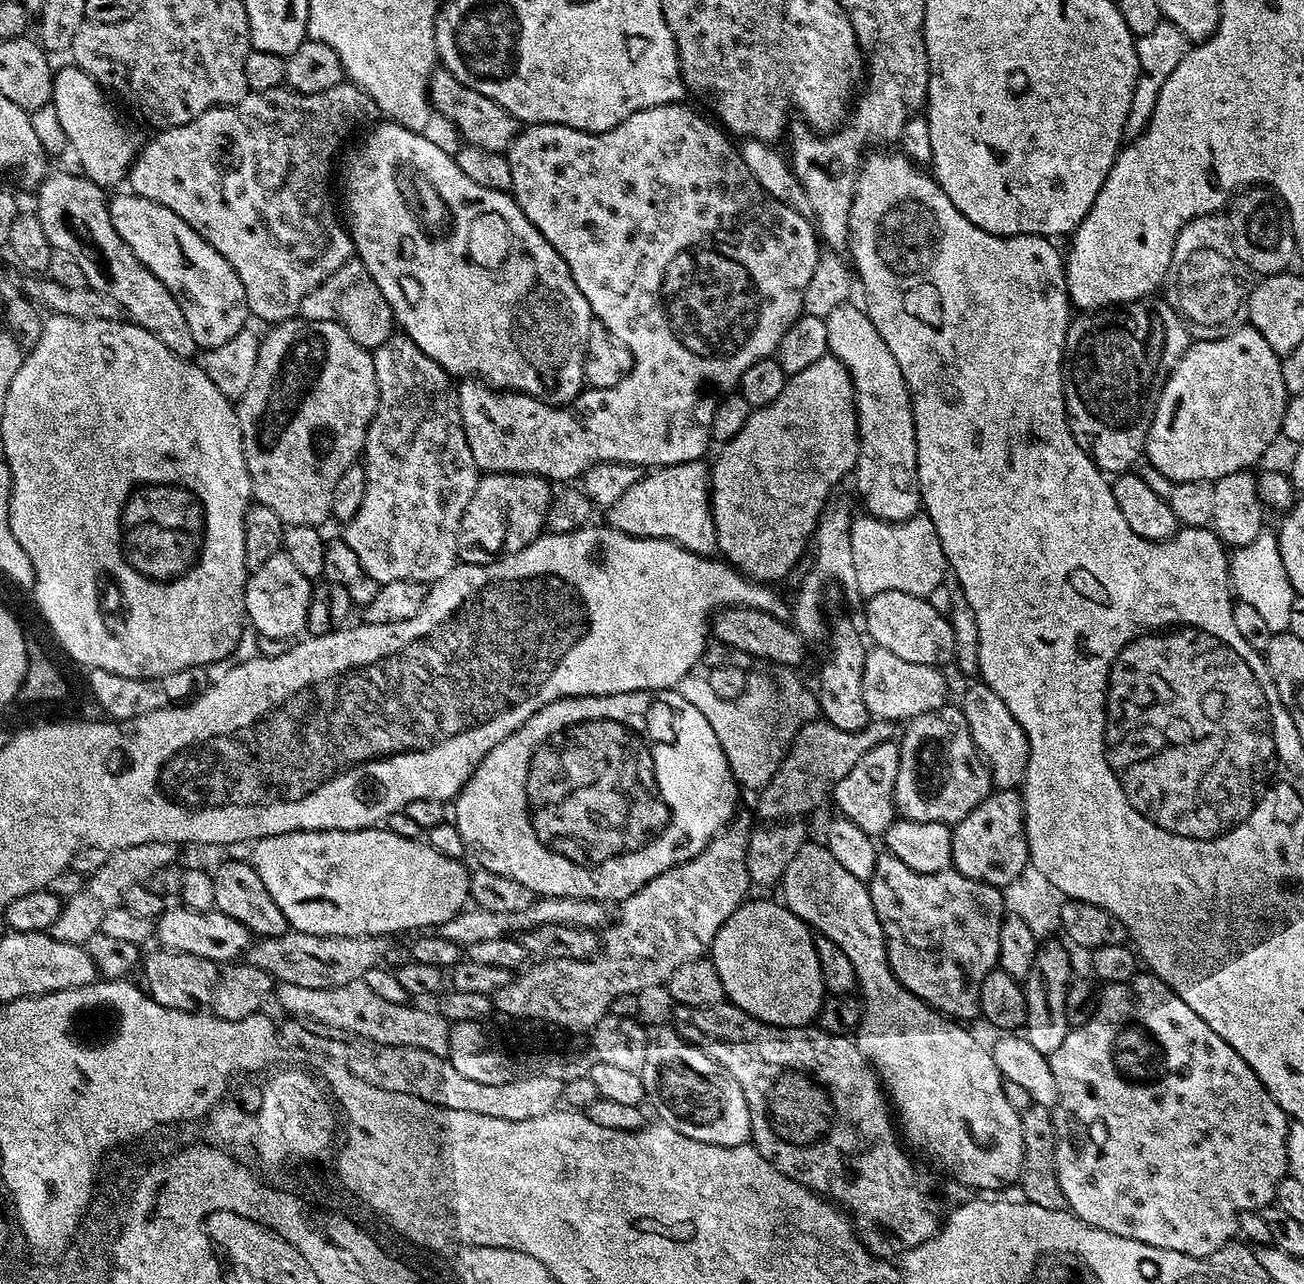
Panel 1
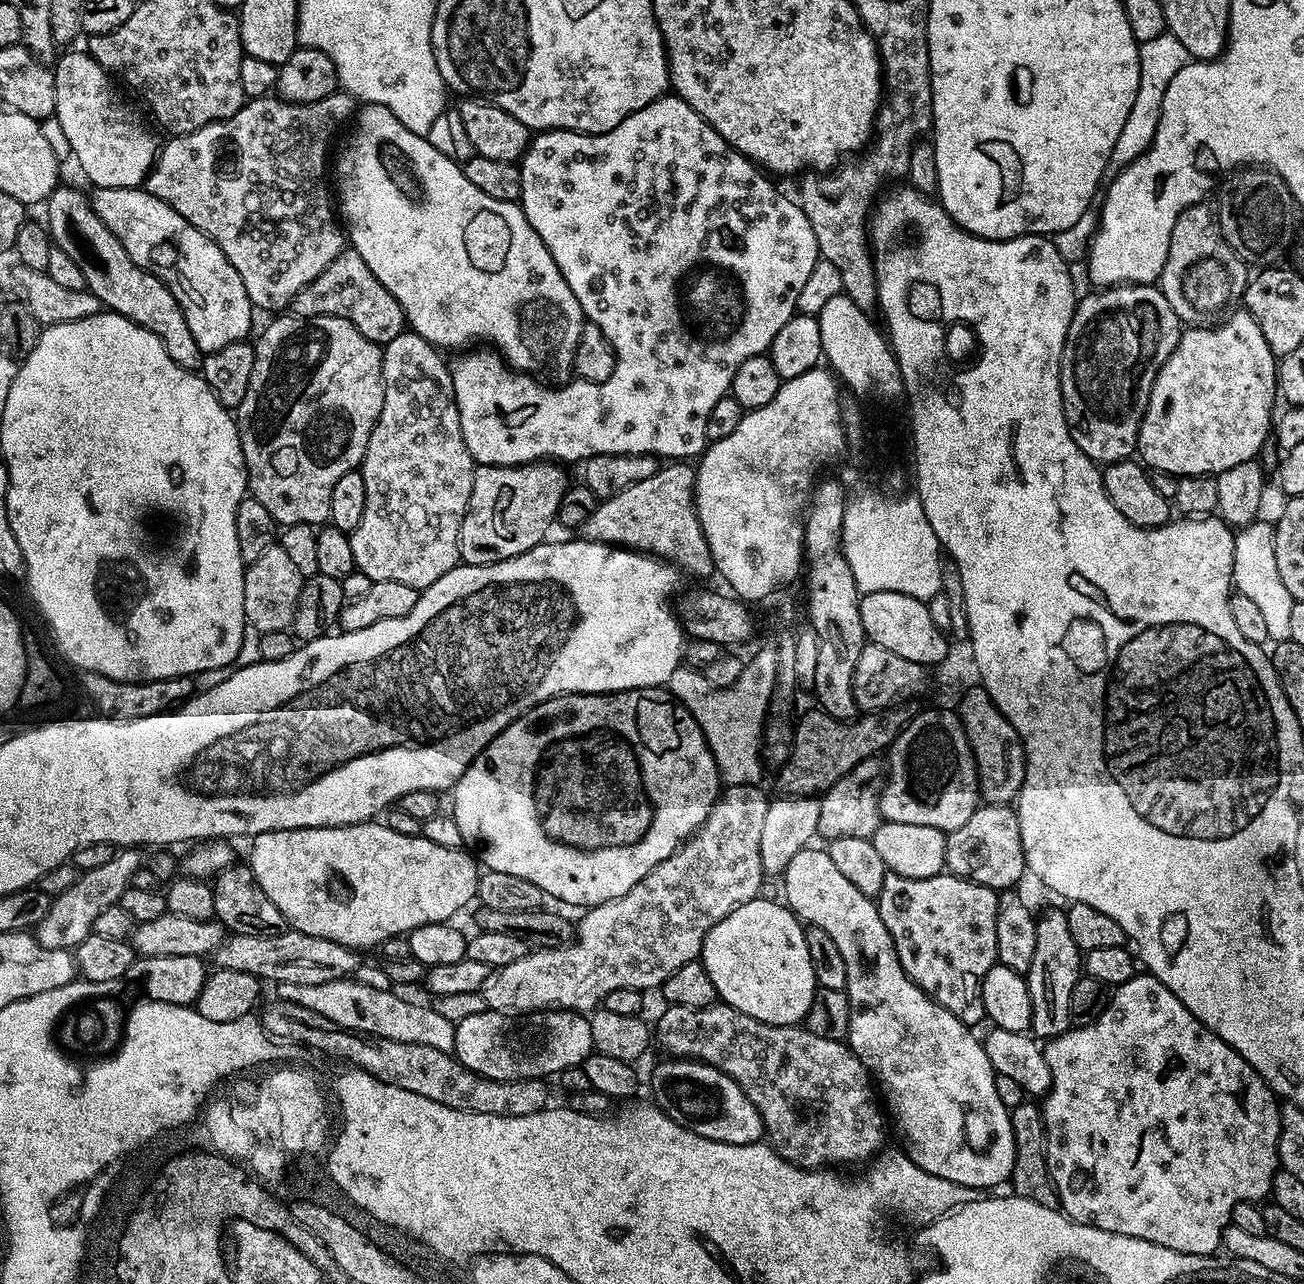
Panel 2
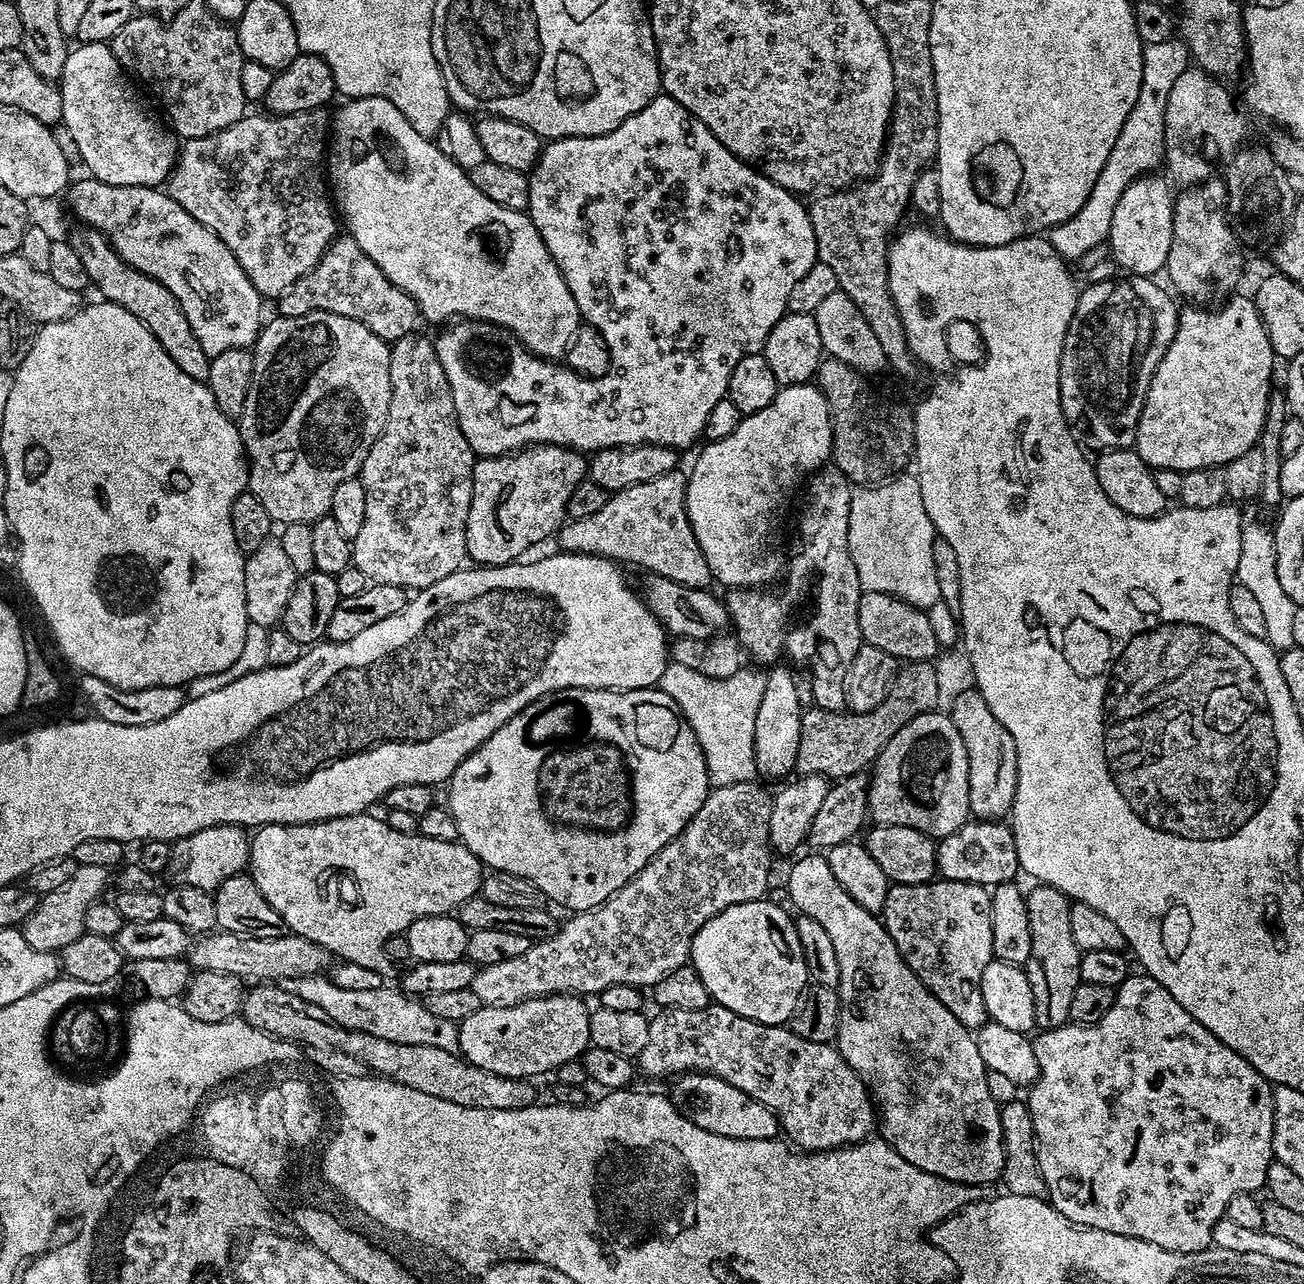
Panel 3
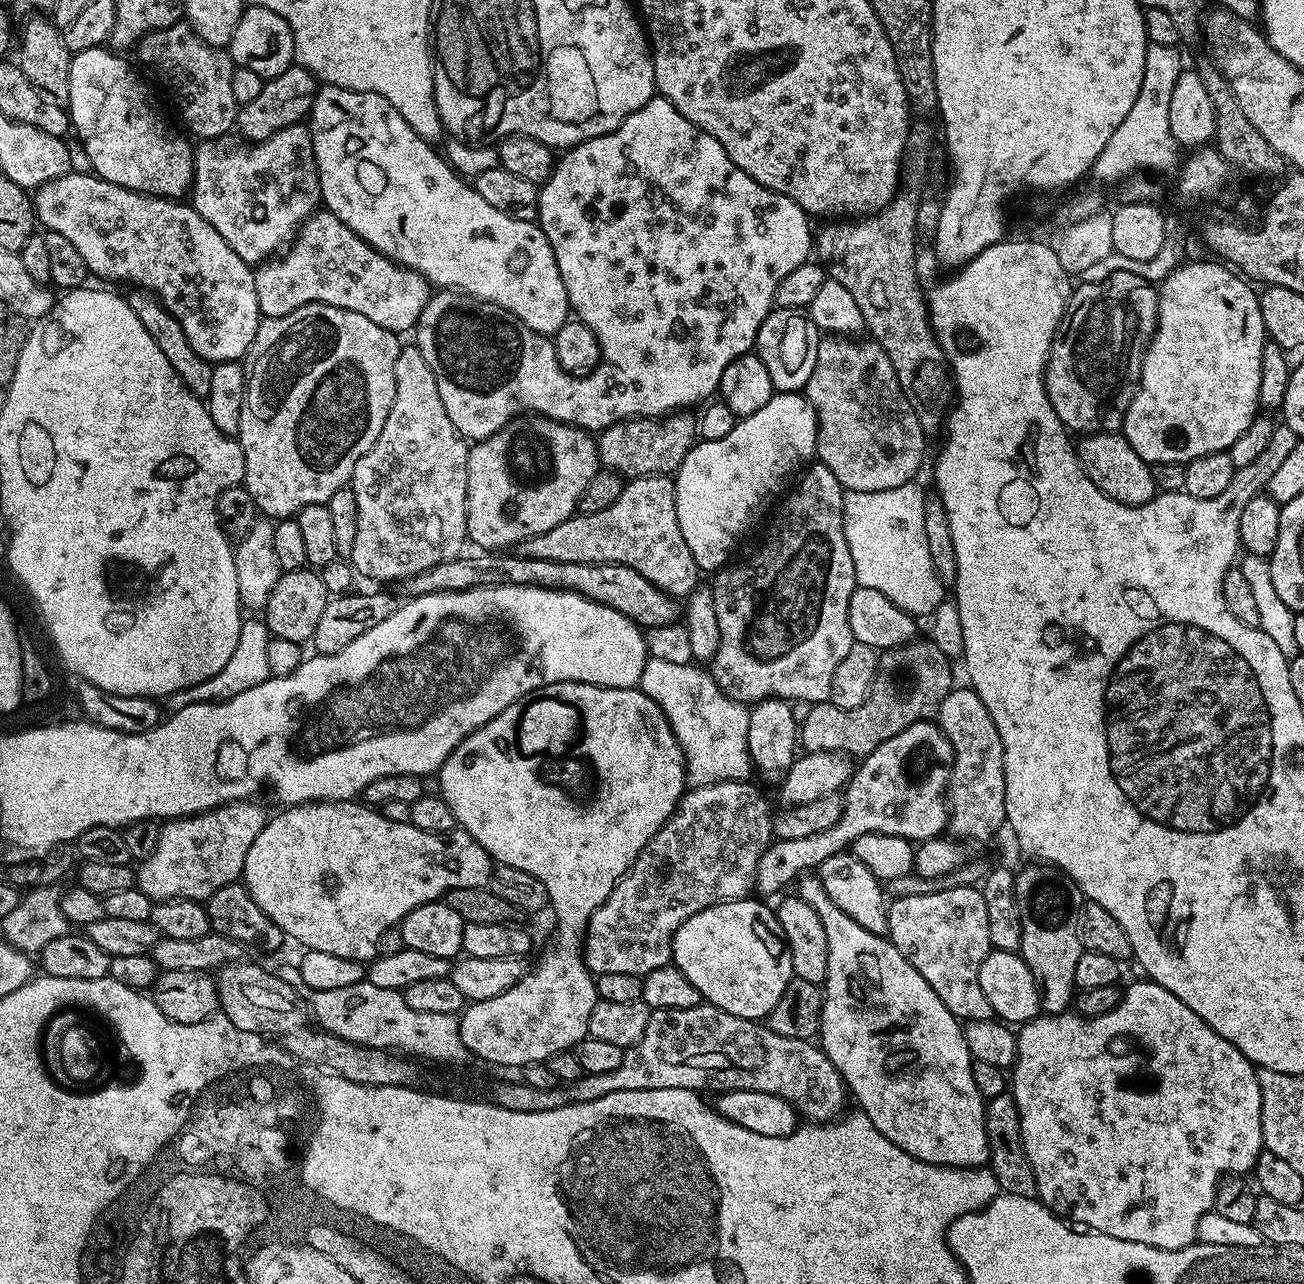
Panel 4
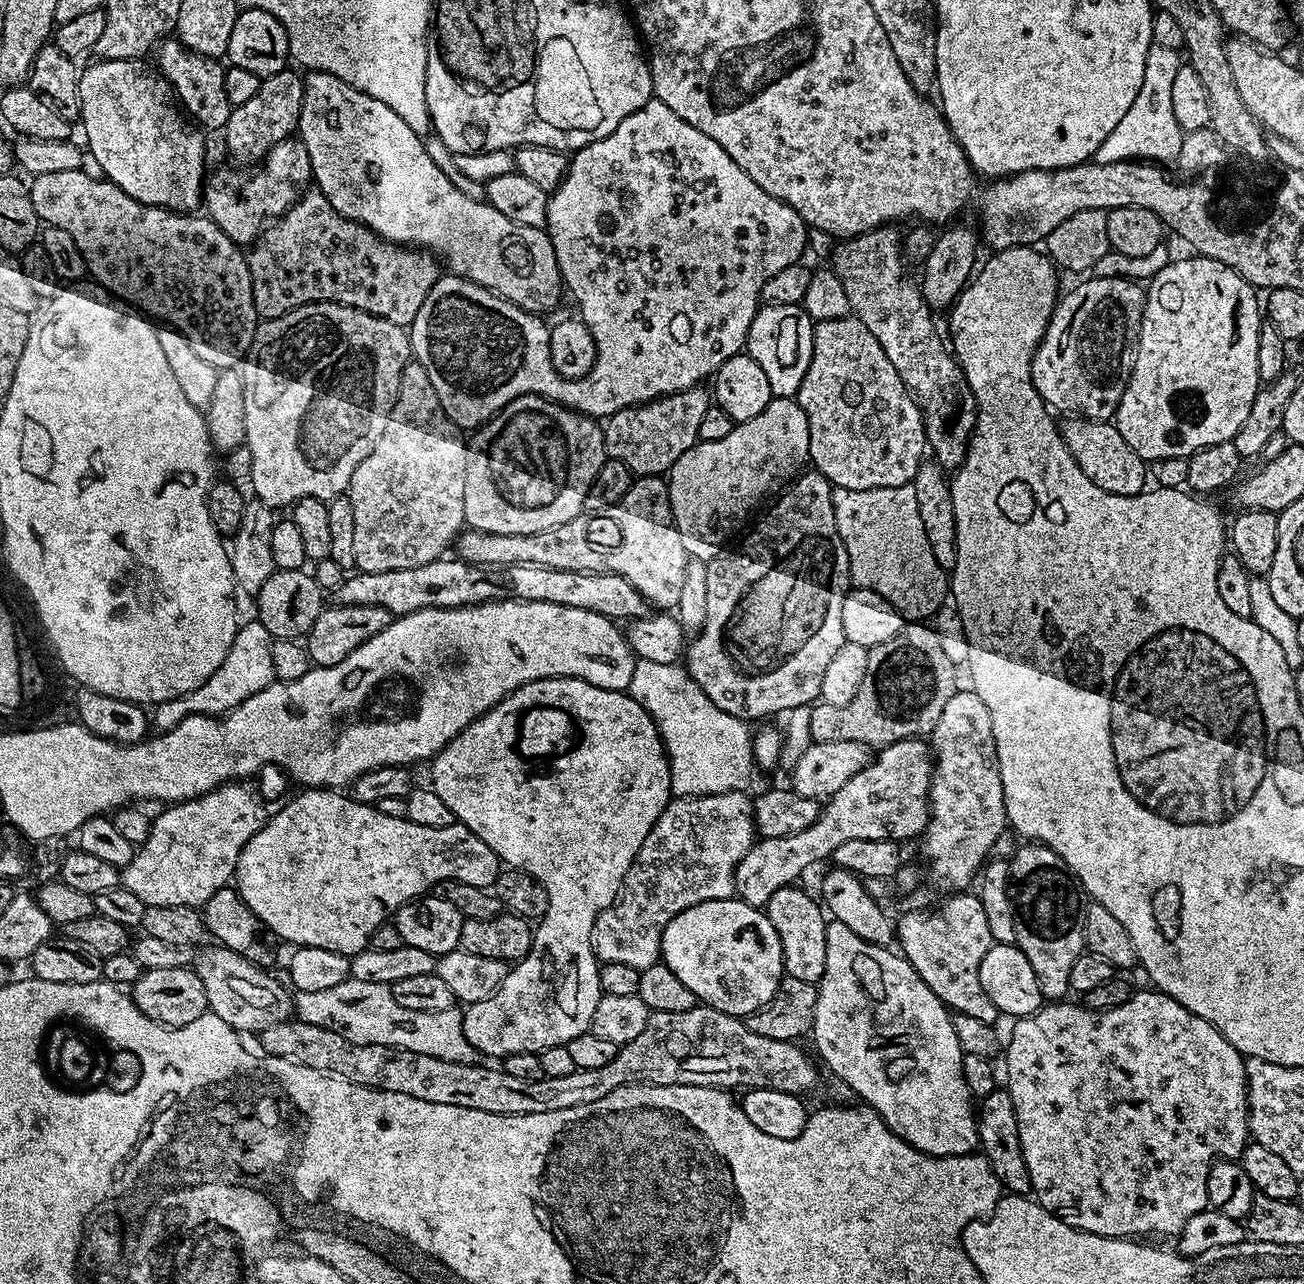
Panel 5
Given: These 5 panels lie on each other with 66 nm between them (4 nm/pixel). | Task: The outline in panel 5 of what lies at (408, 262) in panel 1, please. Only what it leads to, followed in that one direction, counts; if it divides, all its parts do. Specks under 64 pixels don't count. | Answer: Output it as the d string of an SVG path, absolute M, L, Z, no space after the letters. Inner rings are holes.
M309 71L304 76L304 97L300 111L298 139L306 146L306 154L310 154L310 166L312 167L312 179L315 187L330 202L330 206L334 206L334 210L338 210L338 214L356 220L360 224L365 224L367 228L377 232L383 240L391 240L393 244L415 246L421 250L439 254L446 261L446 264L446 259L448 259L448 264L452 267L449 269L455 275L473 280L475 284L488 288L489 291L509 300L524 311L545 314L544 312L550 311L559 302L560 290L562 292L562 279L559 264L555 258L554 246L551 244L551 238L547 231L544 228L518 226L514 222L510 222L510 218L506 218L506 214L498 214L498 210L494 210L494 206L490 206L485 201L474 201L473 198L468 198L466 194L462 194L462 191L455 188L454 183L450 182L450 179L438 170L433 159L426 154L423 139L418 134L414 134L414 130L410 130L410 126L406 126L406 122L402 122L402 118L398 118L398 114L394 114L394 110L390 110L390 106L386 106L386 102L382 102L378 98L370 98L370 94L362 94L354 86L342 82L342 78L334 78L334 74Z

